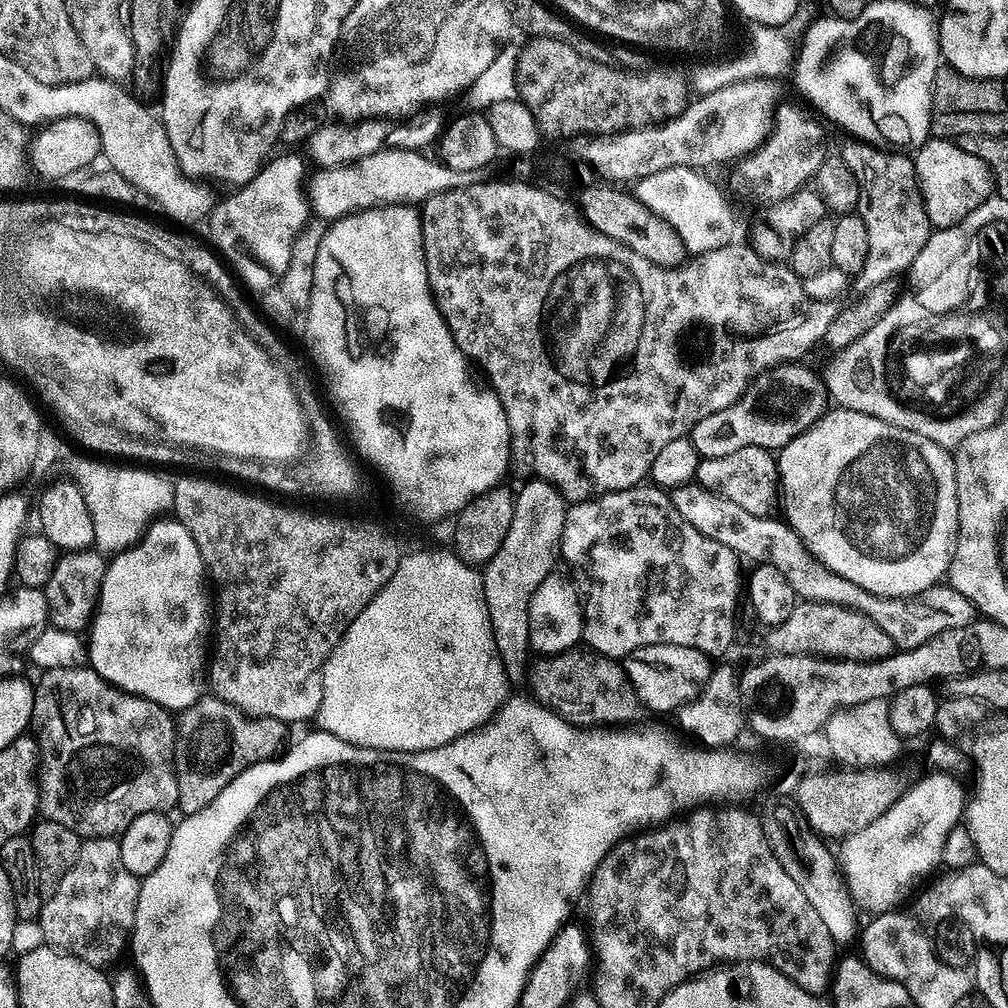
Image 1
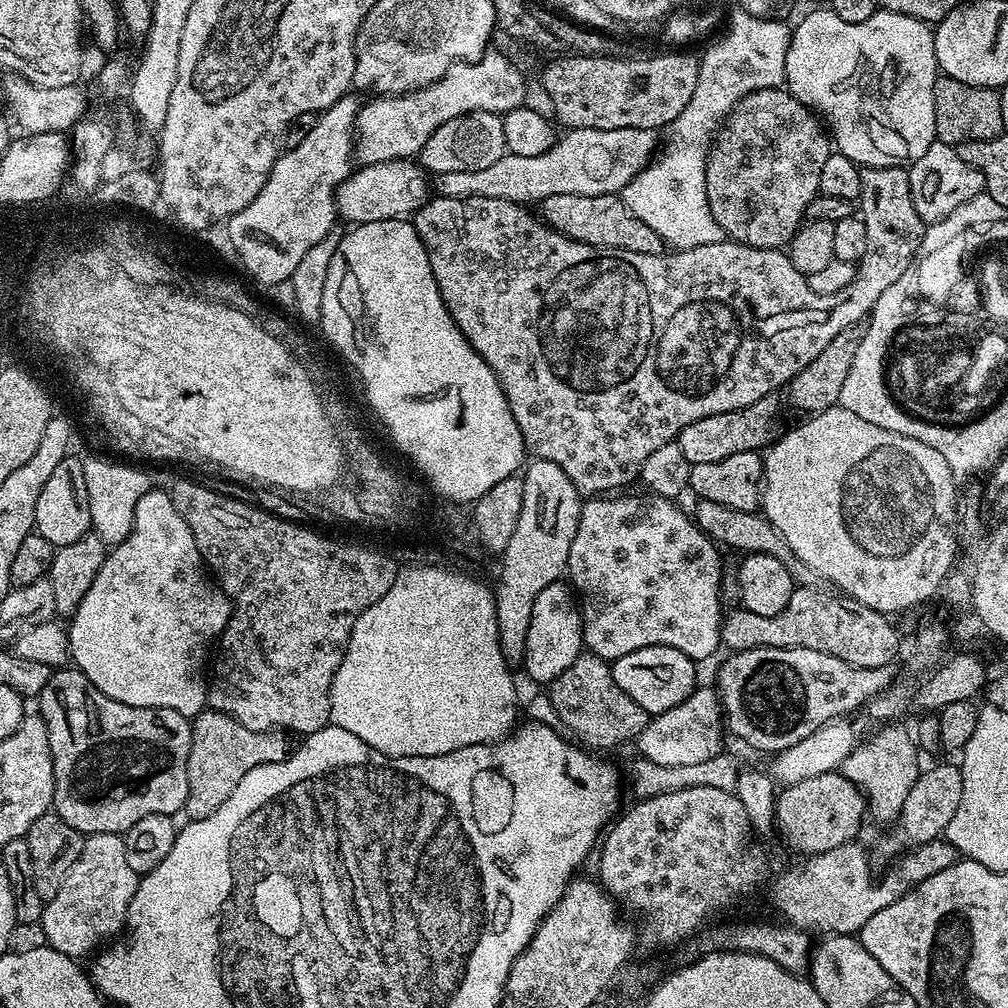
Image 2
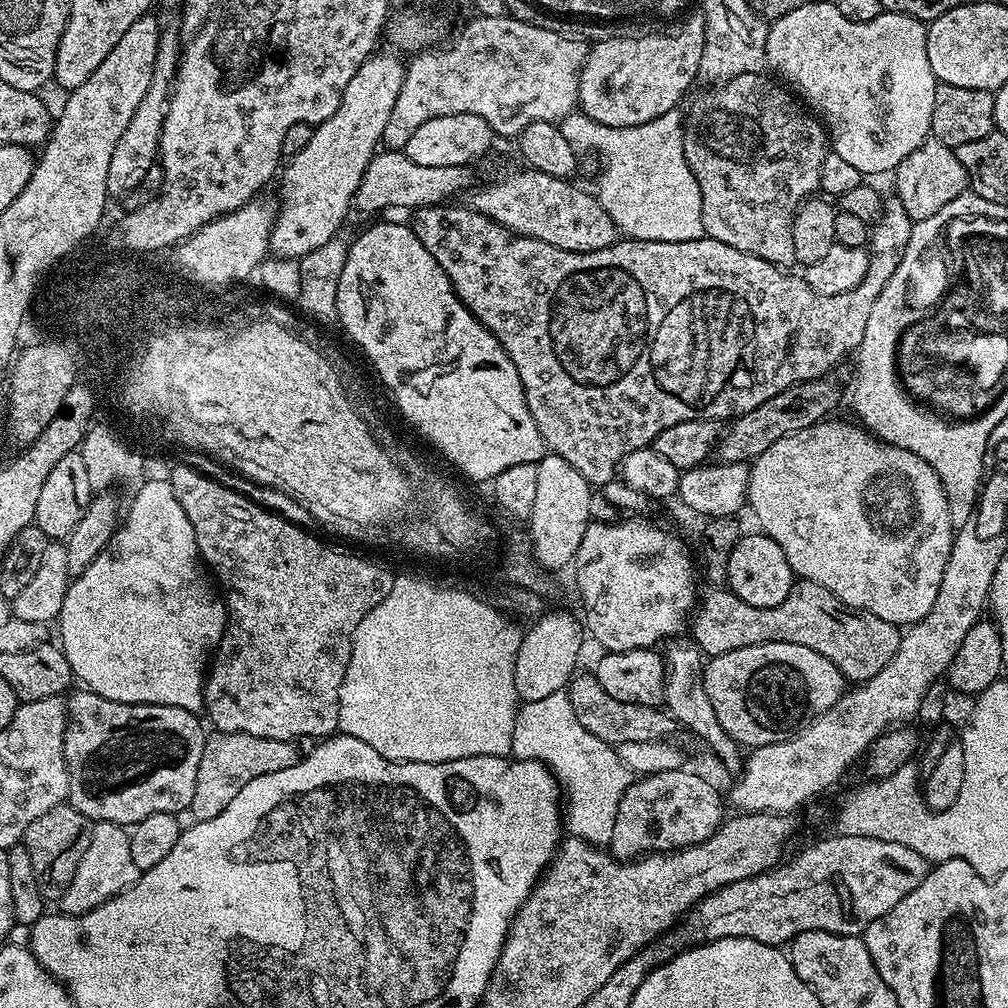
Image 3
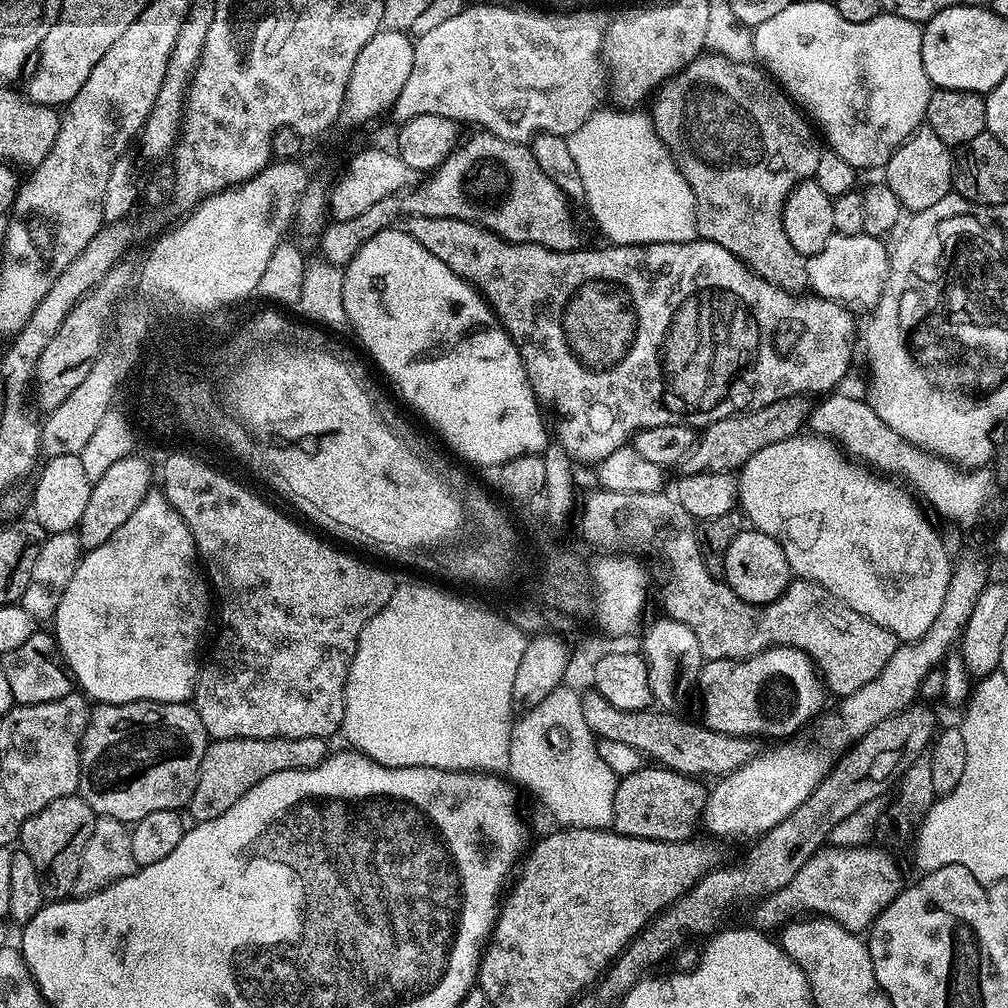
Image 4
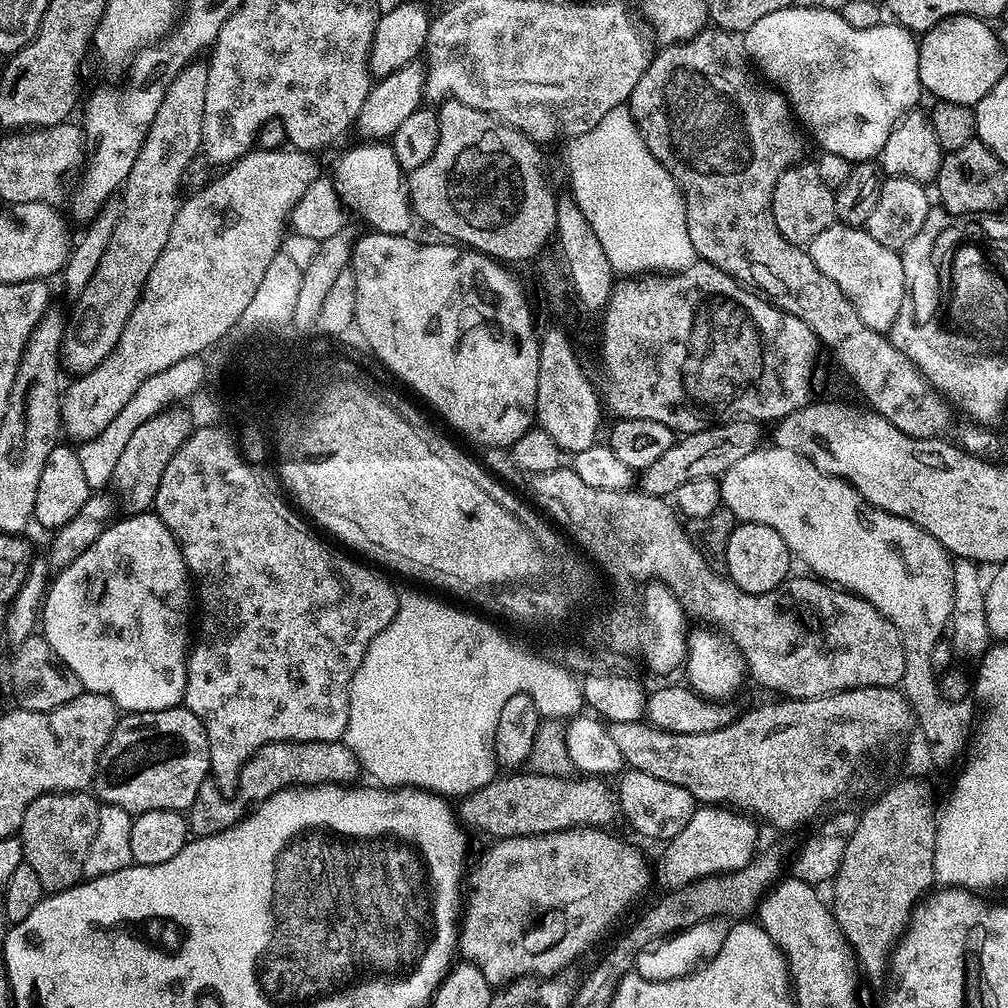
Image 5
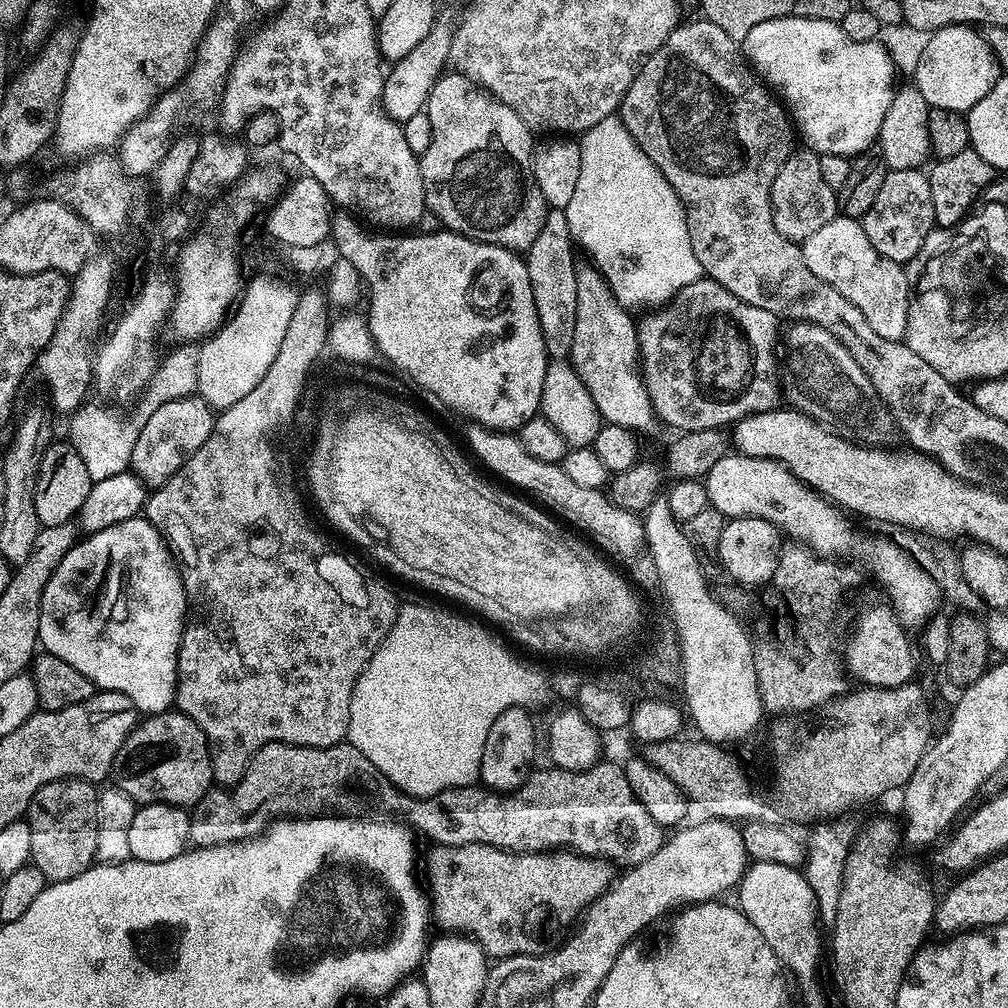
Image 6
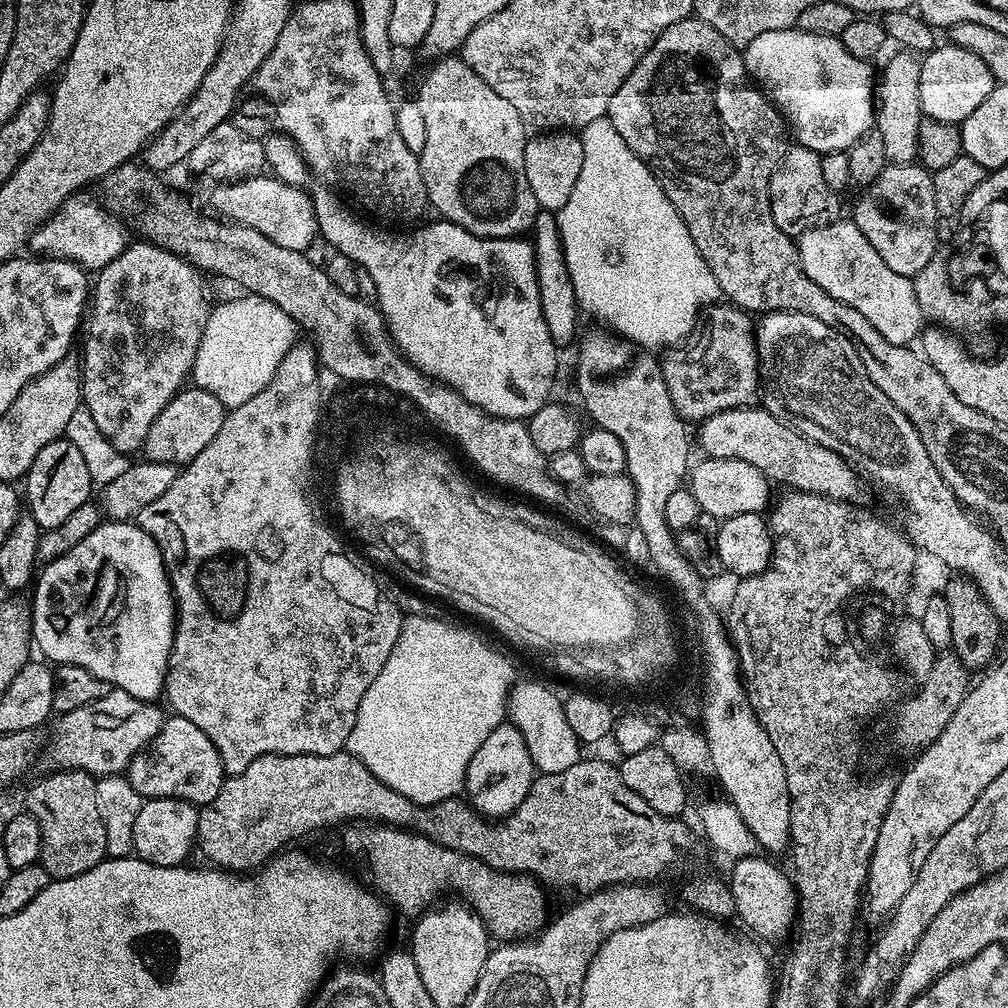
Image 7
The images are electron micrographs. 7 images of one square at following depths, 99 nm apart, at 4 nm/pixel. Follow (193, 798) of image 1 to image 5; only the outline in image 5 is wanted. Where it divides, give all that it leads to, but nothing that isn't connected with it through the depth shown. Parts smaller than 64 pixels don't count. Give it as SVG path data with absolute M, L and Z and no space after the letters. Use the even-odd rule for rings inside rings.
M340 740L334 742L289 742L286 744L267 744L262 746L254 755L248 759L240 768L240 781L236 787L236 793L232 796L223 796L215 781L211 778L204 780L194 798L194 802L186 809L186 819L193 837L213 836L222 830L231 828L257 804L268 800L275 792L283 788L293 786L311 786L313 784L342 784L347 785L356 775L361 775L360 763L356 761L356 755L348 749L347 744Z

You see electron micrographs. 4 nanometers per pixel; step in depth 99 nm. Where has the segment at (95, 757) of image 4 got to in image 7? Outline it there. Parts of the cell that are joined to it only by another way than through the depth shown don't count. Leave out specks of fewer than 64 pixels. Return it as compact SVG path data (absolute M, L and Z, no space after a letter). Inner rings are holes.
M175 714L165 719L162 730L158 730L154 739L128 763L126 775L130 786L134 786L140 796L150 800L188 800L197 806L214 802L226 779L222 758L214 742L210 742L194 722Z

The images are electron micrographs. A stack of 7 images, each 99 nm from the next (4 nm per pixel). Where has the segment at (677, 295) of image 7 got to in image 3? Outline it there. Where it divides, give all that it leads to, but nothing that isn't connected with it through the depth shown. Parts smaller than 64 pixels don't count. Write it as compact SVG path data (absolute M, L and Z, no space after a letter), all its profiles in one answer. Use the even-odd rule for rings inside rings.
M577 110L570 113L565 120L559 121L558 127L577 153L597 152L604 163L604 173L600 176L600 205L610 214L616 227L625 237L634 240L657 240L658 242L686 242L698 240L704 236L702 226L702 194L698 190L698 182L686 162L684 153L685 121L679 111L662 114L662 118L654 118L654 122L646 122L642 126L602 126L594 122L594 118L585 116Z

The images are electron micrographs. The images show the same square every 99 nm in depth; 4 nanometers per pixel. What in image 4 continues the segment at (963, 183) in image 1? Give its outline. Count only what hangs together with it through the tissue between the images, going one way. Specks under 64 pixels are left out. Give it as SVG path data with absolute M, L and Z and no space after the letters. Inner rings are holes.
M926 126L914 129L908 137L899 144L894 150L894 154L888 159L887 164L882 169L883 183L890 186L890 190L894 190L894 194L898 194L901 205L905 209L910 210L909 213L915 214L934 206L934 202L942 202L942 198L946 198L952 192L952 161L954 159L953 149L946 146L946 142L942 142L942 138L938 138L938 134L934 134L934 130L930 130Z

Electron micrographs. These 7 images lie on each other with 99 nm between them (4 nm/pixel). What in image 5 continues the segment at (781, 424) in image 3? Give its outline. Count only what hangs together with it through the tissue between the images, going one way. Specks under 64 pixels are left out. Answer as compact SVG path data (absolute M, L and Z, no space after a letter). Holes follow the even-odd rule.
M730 420L727 424L713 424L707 428L697 428L694 432L681 435L662 458L658 458L651 466L643 469L639 479L639 491L648 496L671 497L682 486L682 482L690 482L690 478L702 478L703 476L724 475L734 462L746 458L755 448L761 447L761 425L755 420Z

